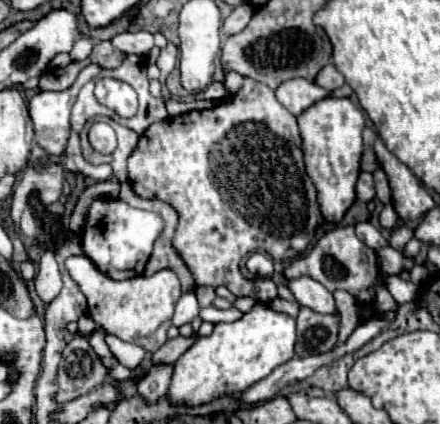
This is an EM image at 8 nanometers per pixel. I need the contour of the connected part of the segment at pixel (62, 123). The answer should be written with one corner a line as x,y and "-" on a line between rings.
87,65
67,91
43,91
31,97
29,115
35,127
35,141
45,151
51,151
53,155
63,155
71,131
71,107
77,99
81,85
91,81
91,77
97,77
99,71
99,65

